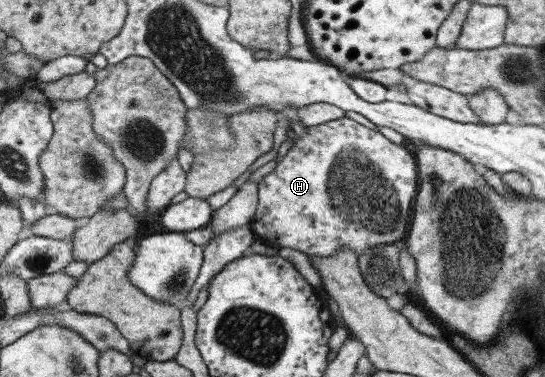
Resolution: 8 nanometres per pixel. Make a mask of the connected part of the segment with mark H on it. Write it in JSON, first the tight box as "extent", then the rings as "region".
{"extent":[248,117,417,257],"region":[[[343,117],[338,120],[330,120],[325,124],[306,128],[306,133],[302,134],[302,137],[292,144],[283,159],[259,181],[257,184],[257,207],[253,218],[248,222],[249,228],[254,234],[254,239],[258,239],[264,244],[299,250],[306,256],[327,257],[333,255],[338,247],[344,246],[354,251],[358,256],[368,247],[393,244],[394,241],[406,236],[409,221],[412,219],[411,209],[417,192],[417,183],[415,158],[406,151],[402,144],[392,143],[377,130],[365,128],[362,124],[358,124],[358,122],[350,120],[350,118]]]}

